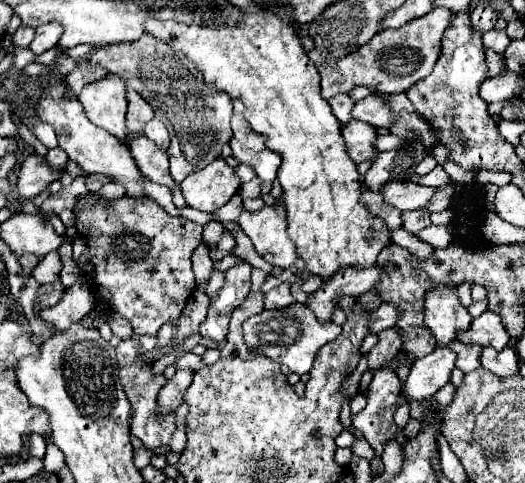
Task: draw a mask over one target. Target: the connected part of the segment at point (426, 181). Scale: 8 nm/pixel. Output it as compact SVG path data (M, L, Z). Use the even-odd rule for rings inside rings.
M437 165L429 174L425 176L419 176L416 173L413 174L413 181L429 187L440 187L446 184L454 184L455 182L448 177L446 172Z

